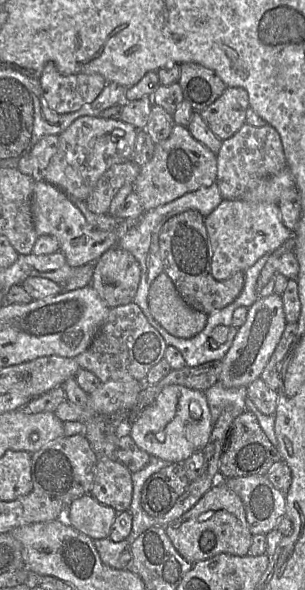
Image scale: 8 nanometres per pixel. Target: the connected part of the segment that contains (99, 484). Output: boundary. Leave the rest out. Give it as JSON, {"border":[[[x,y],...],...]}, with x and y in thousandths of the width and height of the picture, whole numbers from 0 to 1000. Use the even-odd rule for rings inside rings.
{"border":[[[325,776],[295,837],[387,869],[423,864],[433,839],[433,800],[374,776]]]}

